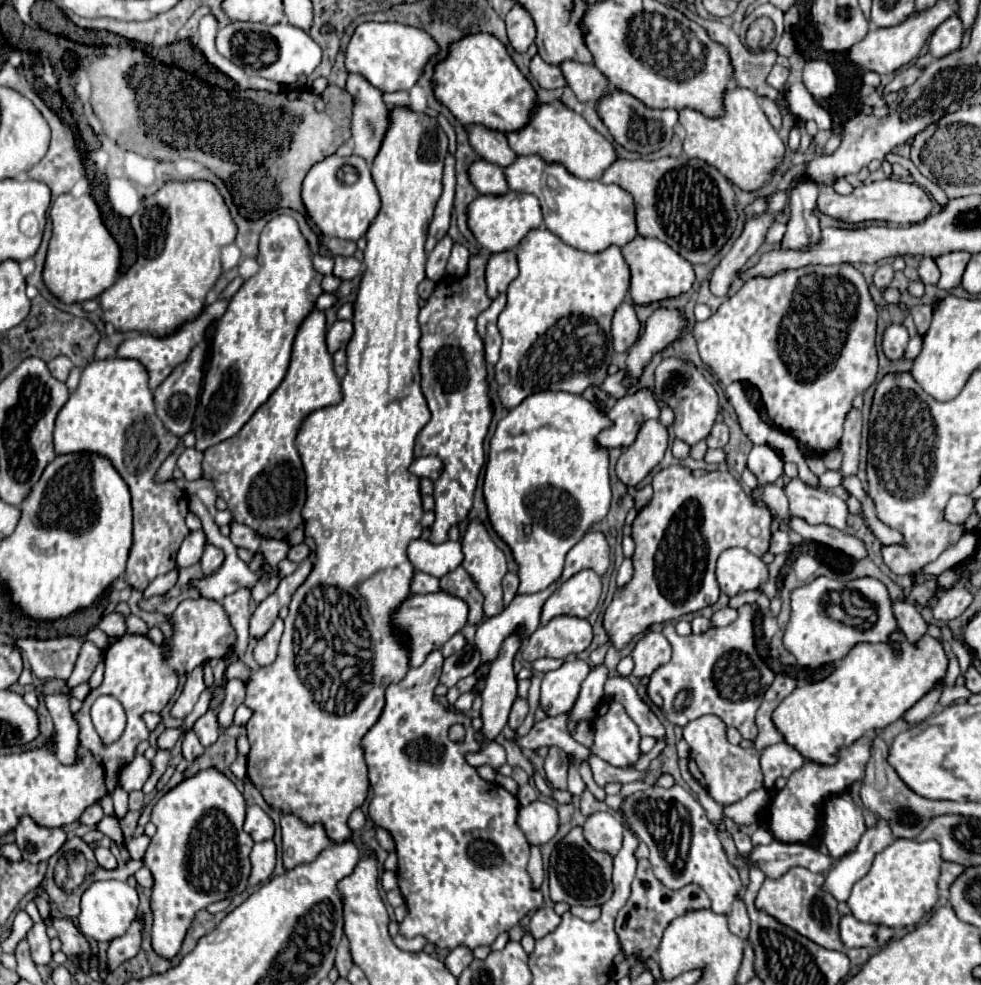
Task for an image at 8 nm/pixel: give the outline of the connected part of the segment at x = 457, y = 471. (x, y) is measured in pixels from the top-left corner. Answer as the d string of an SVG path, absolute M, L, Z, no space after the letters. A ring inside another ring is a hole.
M488 253L470 255L466 275L460 279L446 277L438 281L418 317L422 329L422 337L418 341L422 351L420 385L432 419L418 433L414 453L438 455L444 463L444 471L434 483L436 521L428 537L428 541L434 545L448 541L448 529L468 517L476 481L484 465L484 437L488 435L492 409L486 381L488 373L484 361L484 343L476 331L476 317L492 303L492 299L486 295L484 281L488 259Z

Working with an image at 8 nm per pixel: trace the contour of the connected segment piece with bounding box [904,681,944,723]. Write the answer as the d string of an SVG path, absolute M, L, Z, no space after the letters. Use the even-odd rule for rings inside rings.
M938 681L912 709L906 711L904 719L910 721L910 723L920 723L920 721L924 721L926 717L930 717L930 715L938 709L938 701L940 701L942 689L944 689L944 681Z

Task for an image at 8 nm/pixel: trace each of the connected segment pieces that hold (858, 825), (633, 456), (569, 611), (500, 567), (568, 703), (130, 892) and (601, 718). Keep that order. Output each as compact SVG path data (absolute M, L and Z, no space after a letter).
M848 793L834 795L824 805L822 819L822 841L834 859L848 855L858 845L858 839L866 831L864 815L858 805L854 805Z
M646 421L636 441L616 463L618 479L628 487L636 487L662 461L666 447L668 429L660 421Z
M580 571L556 589L542 607L540 623L546 625L556 615L574 615L586 619L598 605L602 591L600 577L594 571Z
M478 521L470 523L460 543L464 553L462 567L484 595L484 613L494 617L502 611L502 579L506 575L506 557Z
M566 661L560 669L548 671L542 677L542 691L540 691L540 707L546 715L556 717L560 713L568 713L578 697L580 683L590 673L586 661Z
M98 881L92 883L82 895L82 913L78 915L80 931L94 941L112 941L124 935L138 915L138 893L124 881Z
M604 699L598 707L590 753L618 769L634 767L642 755L638 727L614 699Z

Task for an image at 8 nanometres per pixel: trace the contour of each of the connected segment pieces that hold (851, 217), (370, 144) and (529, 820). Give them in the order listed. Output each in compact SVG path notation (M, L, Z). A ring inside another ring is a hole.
M896 177L860 185L850 195L838 195L832 187L822 187L820 197L818 197L818 211L826 213L834 219L848 221L848 223L890 221L890 223L898 223L898 225L914 225L914 223L922 223L932 213L932 209L934 209L932 199L922 187L918 187L916 183L898 181Z
M348 73L346 91L354 97L352 113L354 155L372 163L382 143L382 135L386 133L388 127L388 107L382 101L382 91L378 91L358 73Z
M532 801L518 813L518 825L524 831L528 843L542 847L558 831L558 811L546 801Z

